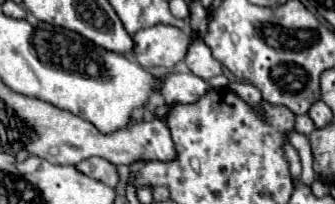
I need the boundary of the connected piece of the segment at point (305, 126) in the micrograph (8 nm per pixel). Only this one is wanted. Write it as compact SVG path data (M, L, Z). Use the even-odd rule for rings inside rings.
M299 114L295 120L295 130L309 136L309 132L313 132L313 120L307 114Z

